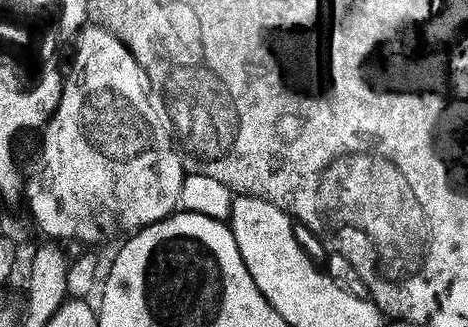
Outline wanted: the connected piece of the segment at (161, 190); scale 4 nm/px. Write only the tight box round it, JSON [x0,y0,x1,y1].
[24,24,184,242]

